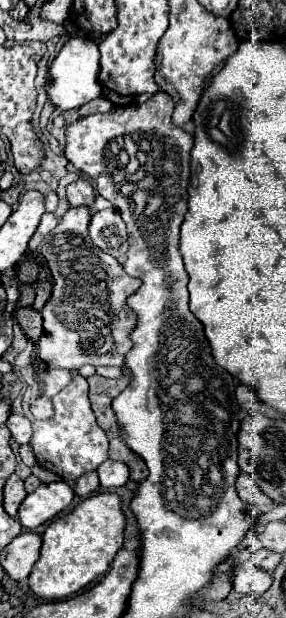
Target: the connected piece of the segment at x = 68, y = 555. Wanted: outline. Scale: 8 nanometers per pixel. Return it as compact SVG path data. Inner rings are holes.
M114 492L88 496L72 512L52 520L42 534L40 558L30 574L32 592L44 600L62 600L88 586L108 570L112 558L122 548L124 528L126 516L122 512L122 500Z

